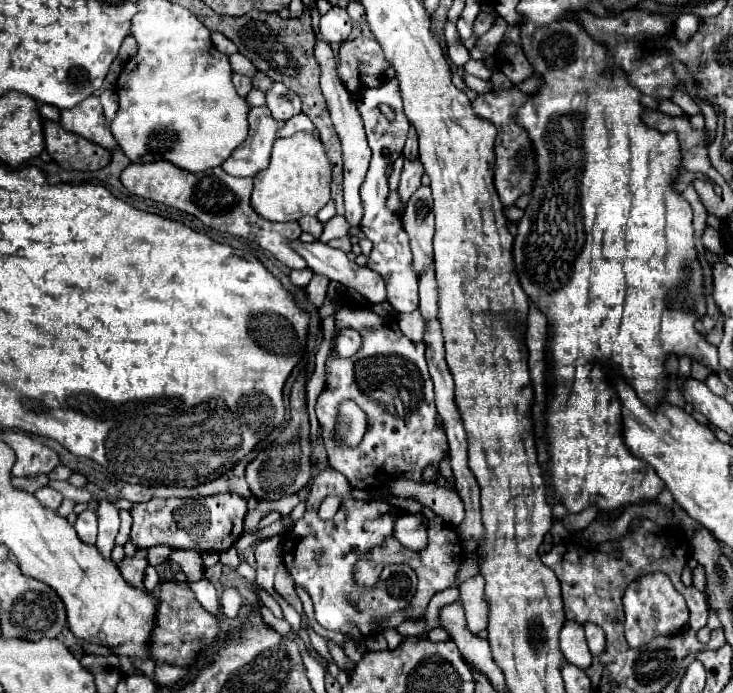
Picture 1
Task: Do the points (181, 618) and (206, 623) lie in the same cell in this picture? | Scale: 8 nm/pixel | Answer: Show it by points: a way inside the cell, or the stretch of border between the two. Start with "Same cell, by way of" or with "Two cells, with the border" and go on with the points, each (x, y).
Same cell, by way of (205, 621)

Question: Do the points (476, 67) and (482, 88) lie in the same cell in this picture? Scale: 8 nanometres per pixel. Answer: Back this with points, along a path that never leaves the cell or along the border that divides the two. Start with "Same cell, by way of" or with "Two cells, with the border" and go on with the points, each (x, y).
Two cells, with the border (467, 73), (473, 74), (474, 76), (481, 78), (482, 80), (490, 82)

